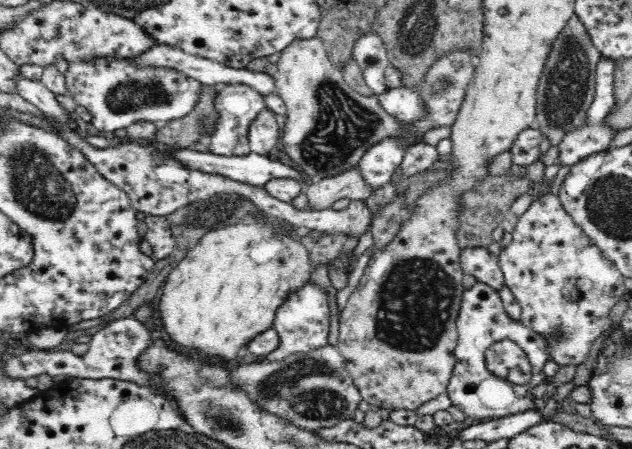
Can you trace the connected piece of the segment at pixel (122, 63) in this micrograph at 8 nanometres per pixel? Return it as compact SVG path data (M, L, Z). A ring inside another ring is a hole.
M99 57L96 61L81 61L69 64L65 72L67 93L77 105L85 107L92 115L91 123L98 131L116 131L126 129L138 121L151 121L156 125L184 117L198 103L198 95L203 85L188 78L176 69L156 66L138 67L126 58Z

